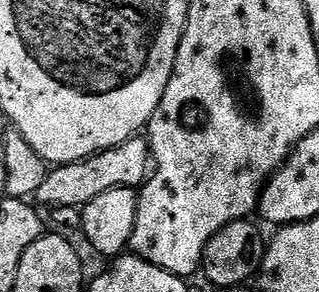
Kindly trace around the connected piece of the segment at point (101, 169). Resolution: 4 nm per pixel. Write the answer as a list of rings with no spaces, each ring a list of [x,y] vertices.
[[[138,135],[119,147],[96,153],[94,157],[85,157],[82,161],[50,168],[43,179],[43,187],[39,187],[35,201],[38,206],[62,205],[65,209],[77,211],[91,203],[91,199],[96,199],[98,195],[104,195],[112,189],[140,190],[150,172],[149,142],[144,136]]]

